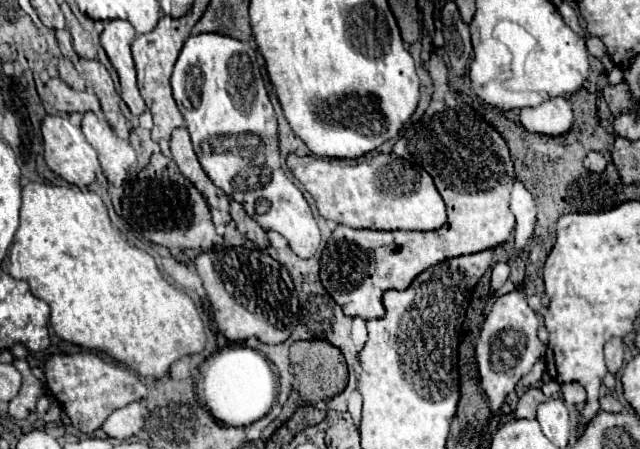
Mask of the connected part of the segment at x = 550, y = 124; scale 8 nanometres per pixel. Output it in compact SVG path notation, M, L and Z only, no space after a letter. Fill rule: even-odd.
M552 97L536 107L520 111L520 123L532 133L562 135L572 127L572 105L566 97Z

